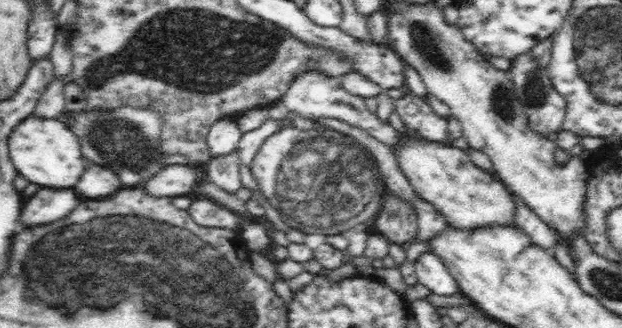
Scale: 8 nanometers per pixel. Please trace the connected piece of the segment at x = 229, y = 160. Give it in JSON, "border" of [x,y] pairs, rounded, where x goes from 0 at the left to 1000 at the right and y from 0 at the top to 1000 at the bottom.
{"border":[[[371,460],[368,473],[339,479],[333,494],[331,552],[344,558],[352,576],[378,591],[389,573],[386,500],[387,488],[379,460]]]}

